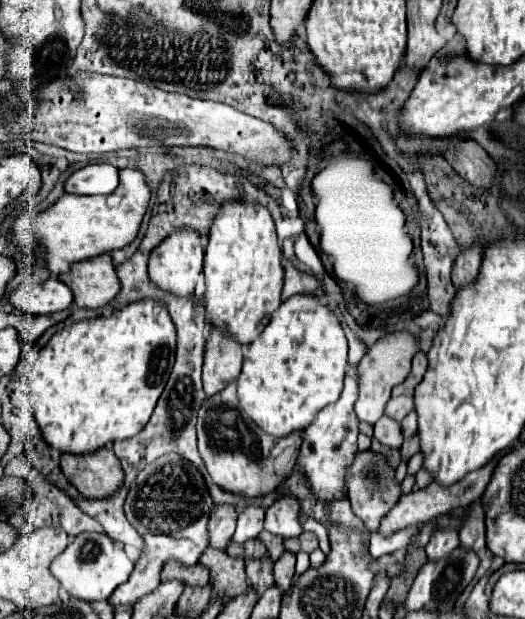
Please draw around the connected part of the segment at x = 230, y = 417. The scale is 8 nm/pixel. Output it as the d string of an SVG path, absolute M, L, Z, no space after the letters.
M231 381L223 391L203 401L197 421L197 437L199 453L213 481L231 493L239 493L251 499L275 491L277 485L291 475L301 447L299 431L287 437L269 435L239 409L237 381Z

